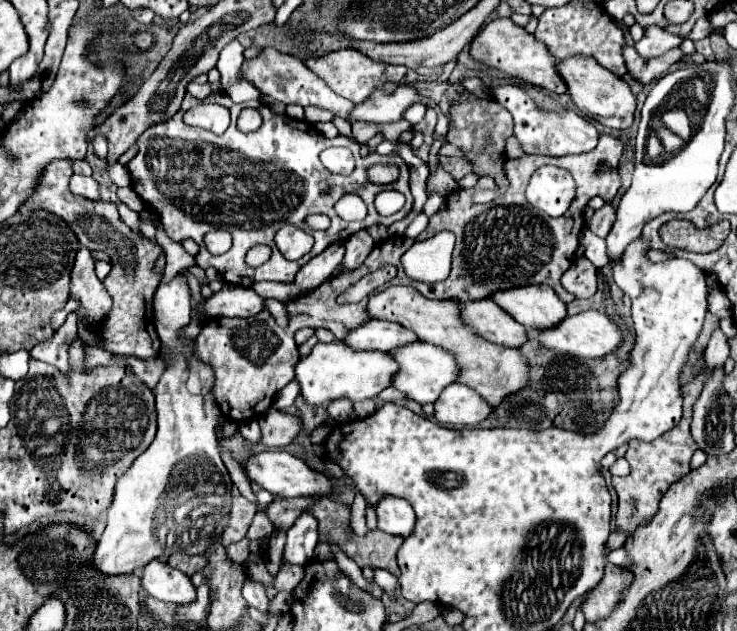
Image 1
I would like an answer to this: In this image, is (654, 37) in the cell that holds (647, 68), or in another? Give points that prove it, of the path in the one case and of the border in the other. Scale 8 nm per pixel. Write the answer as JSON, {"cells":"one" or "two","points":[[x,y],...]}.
{"cells":"two","points":[[634,45],[634,48],[639,52],[639,55],[643,56],[645,59],[651,59],[662,56],[664,55],[664,52],[679,47]]}

